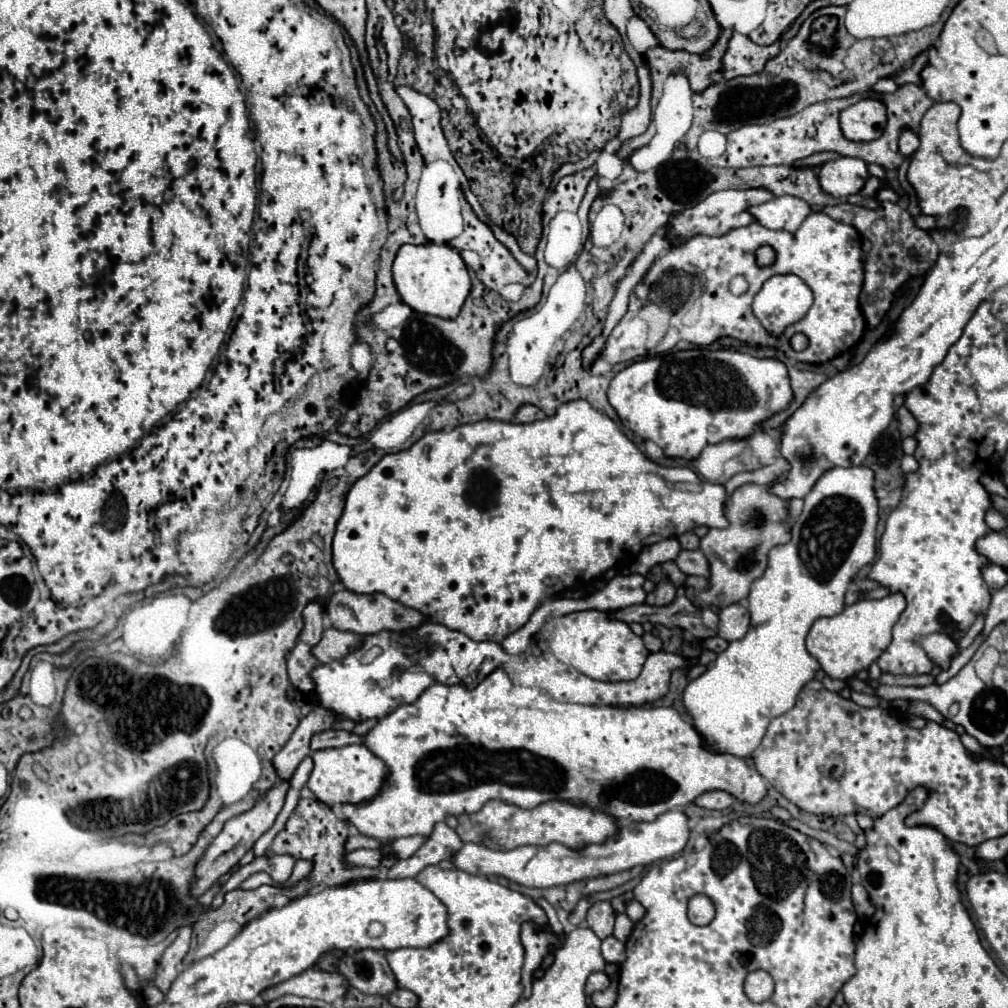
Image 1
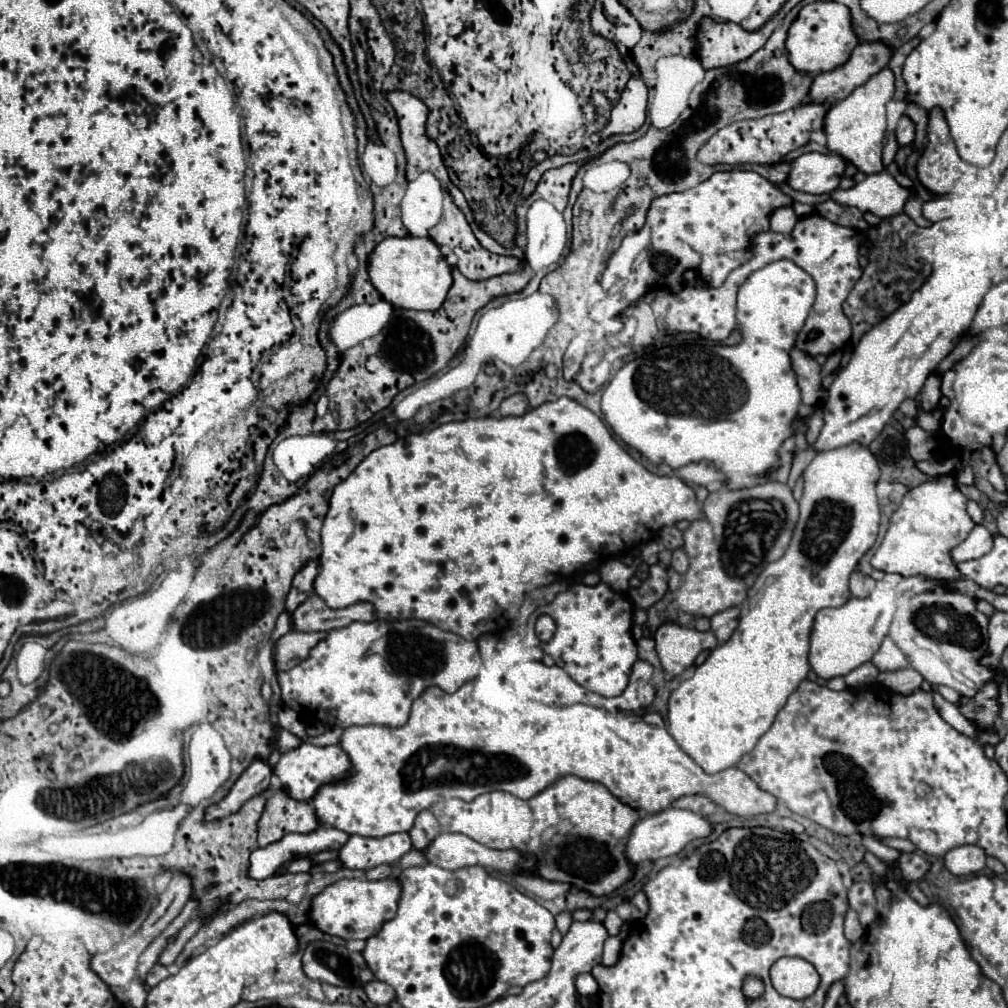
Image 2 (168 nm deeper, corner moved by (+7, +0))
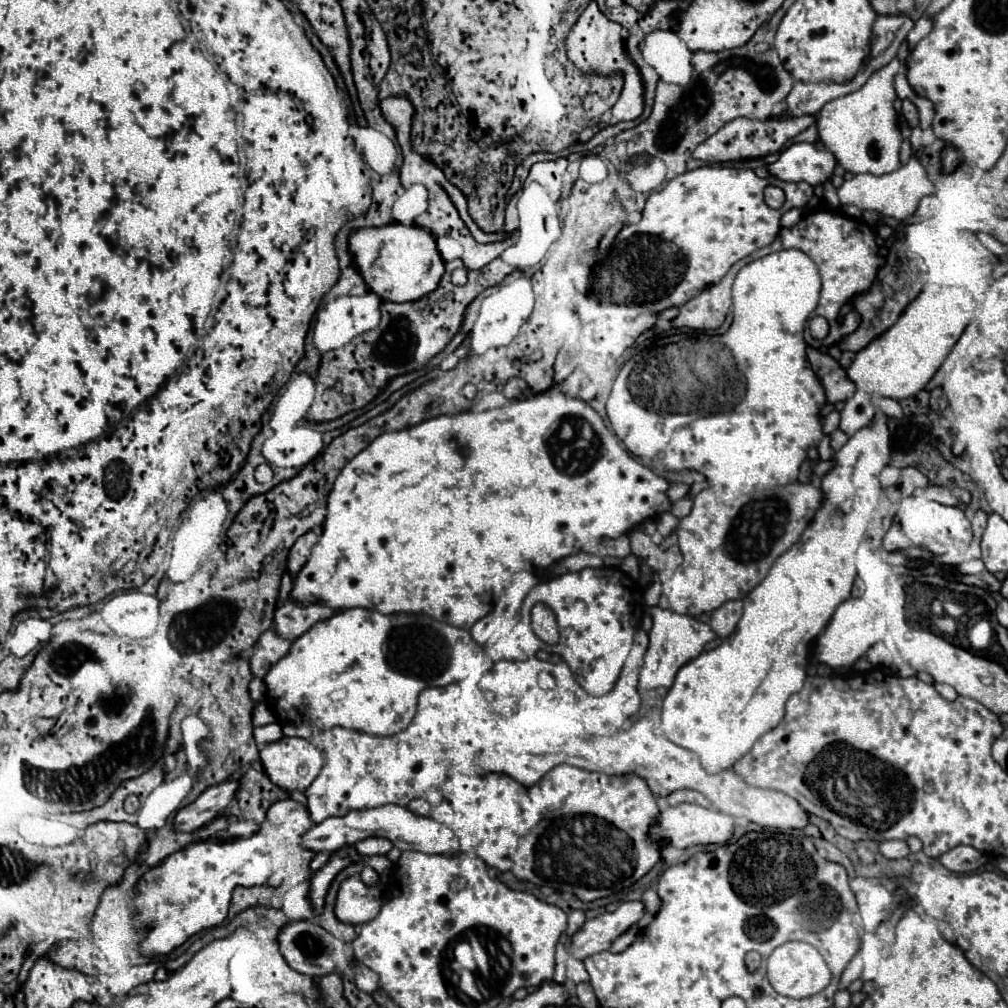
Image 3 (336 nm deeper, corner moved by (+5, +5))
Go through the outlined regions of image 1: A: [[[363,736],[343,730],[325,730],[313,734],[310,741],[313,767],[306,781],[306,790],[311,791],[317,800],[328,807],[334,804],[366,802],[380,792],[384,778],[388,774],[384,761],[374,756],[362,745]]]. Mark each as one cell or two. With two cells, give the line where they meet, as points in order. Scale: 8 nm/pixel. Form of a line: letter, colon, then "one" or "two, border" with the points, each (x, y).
A: two, border (361, 744), (347, 743), (339, 747), (316, 749), (311, 752)

